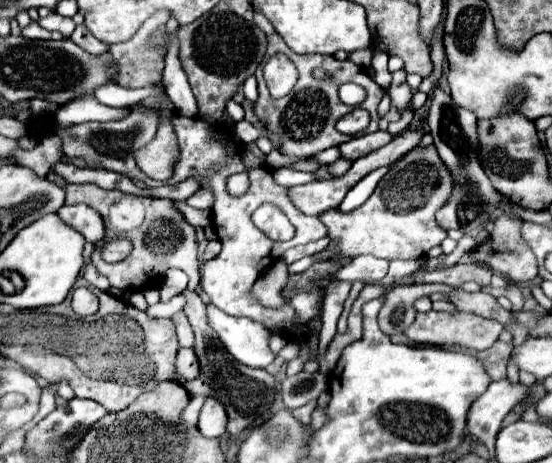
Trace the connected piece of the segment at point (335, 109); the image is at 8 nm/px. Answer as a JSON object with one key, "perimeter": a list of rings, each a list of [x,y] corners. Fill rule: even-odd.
{"perimeter":[[[279,34],[269,36],[267,42],[269,42],[267,54],[265,54],[263,62],[259,64],[259,68],[257,68],[257,72],[255,72],[257,84],[259,84],[259,98],[257,98],[253,110],[255,110],[255,116],[263,122],[263,126],[265,126],[267,130],[271,130],[271,132],[275,132],[275,134],[281,136],[281,148],[279,148],[281,154],[287,154],[287,156],[303,156],[303,158],[305,158],[305,156],[313,156],[313,154],[317,154],[317,152],[323,152],[323,150],[327,150],[327,148],[331,148],[331,146],[339,146],[339,144],[343,144],[343,142],[347,142],[347,140],[351,138],[351,136],[341,134],[341,132],[335,130],[337,120],[347,114],[347,104],[343,104],[343,102],[339,100],[339,96],[337,96],[337,88],[339,88],[343,82],[355,82],[355,84],[359,84],[359,86],[363,86],[363,88],[367,90],[367,98],[365,98],[363,104],[361,104],[361,106],[363,106],[365,110],[369,110],[369,114],[371,114],[371,124],[367,126],[367,132],[377,132],[377,130],[379,130],[379,124],[377,124],[377,122],[379,122],[377,104],[381,102],[381,98],[383,98],[385,92],[383,92],[381,86],[377,86],[377,84],[373,82],[371,76],[367,76],[367,70],[365,70],[365,68],[355,66],[355,64],[349,62],[349,60],[339,62],[339,60],[333,58],[333,56],[321,56],[321,54],[305,54],[305,56],[301,56],[301,54],[295,54],[295,52],[283,42],[283,38],[281,38]],[[275,54],[285,54],[285,56],[295,64],[295,68],[299,70],[299,80],[297,80],[293,92],[287,94],[287,96],[283,96],[283,98],[273,98],[273,96],[269,94],[269,90],[267,90],[267,86],[265,86],[265,78],[263,78],[263,66],[265,66],[265,62],[267,62],[271,56],[275,56]],[[315,68],[327,70],[327,72],[329,72],[329,78],[327,78],[327,80],[317,80],[317,78],[313,76],[313,70],[315,70]]]}

